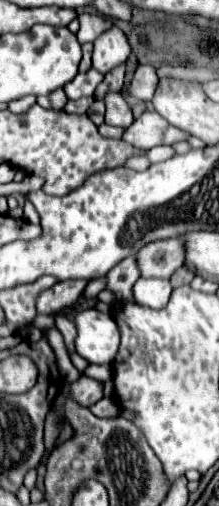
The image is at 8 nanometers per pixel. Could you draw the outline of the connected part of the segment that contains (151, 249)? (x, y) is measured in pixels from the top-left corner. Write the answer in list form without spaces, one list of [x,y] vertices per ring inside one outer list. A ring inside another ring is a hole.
[[[181,238],[151,242],[139,250],[137,262],[145,278],[171,278],[185,264],[185,242]]]

